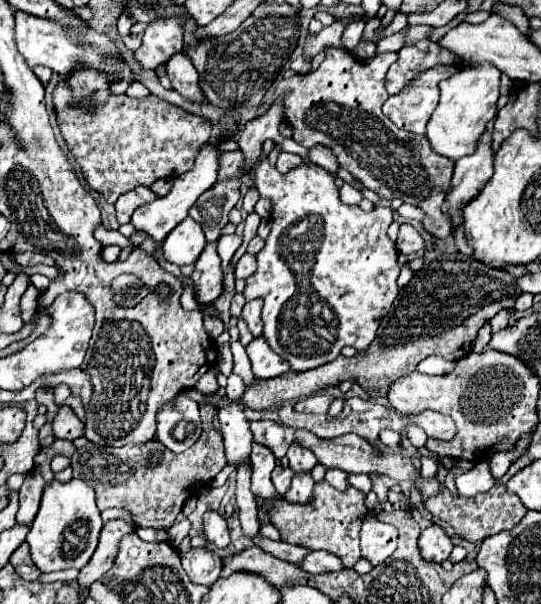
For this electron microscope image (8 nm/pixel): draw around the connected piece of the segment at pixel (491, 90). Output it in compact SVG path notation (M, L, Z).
M486 62L478 66L468 64L438 84L440 102L426 130L426 138L430 140L434 152L458 160L476 150L476 142L486 130L486 122L490 122L496 116L496 102L500 96L498 86L500 86L500 72Z

